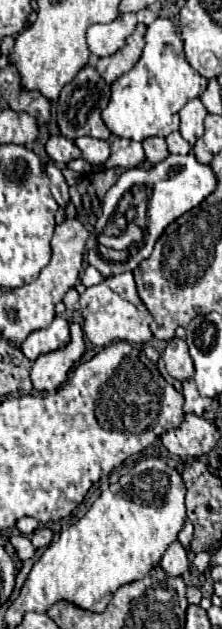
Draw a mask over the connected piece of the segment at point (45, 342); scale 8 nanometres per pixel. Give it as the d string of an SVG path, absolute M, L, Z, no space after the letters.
M60 315L54 317L54 321L50 323L50 327L46 329L38 329L34 333L30 333L26 337L26 341L22 343L22 353L30 359L36 361L40 355L46 355L50 351L62 349L70 343L70 329L68 329L68 321Z

